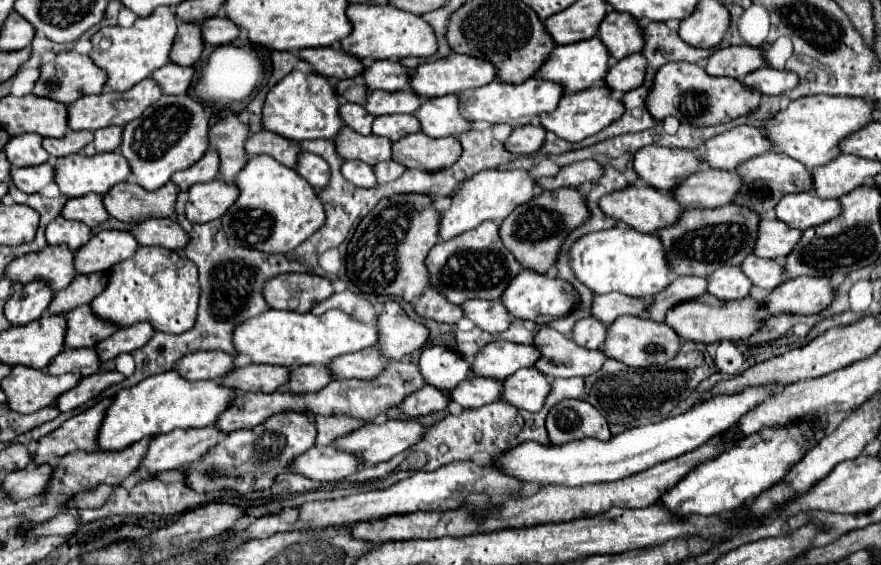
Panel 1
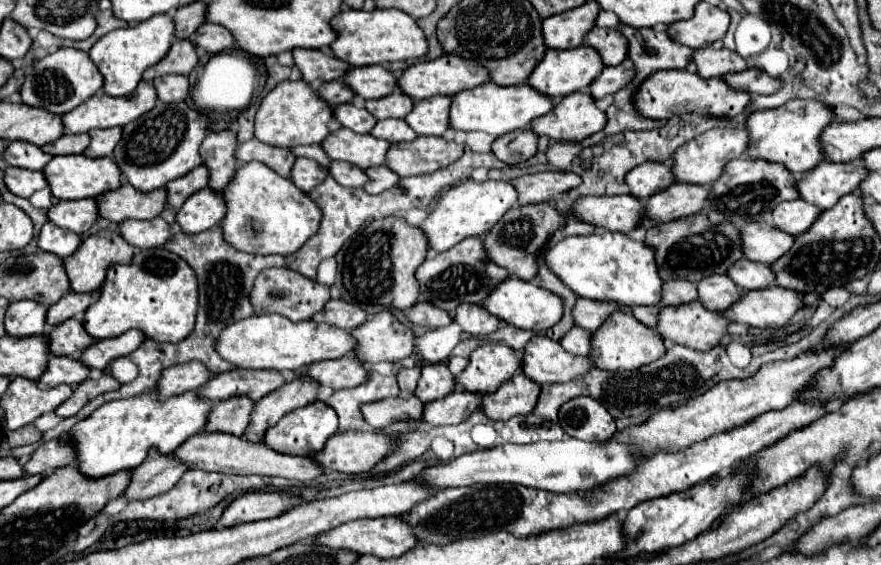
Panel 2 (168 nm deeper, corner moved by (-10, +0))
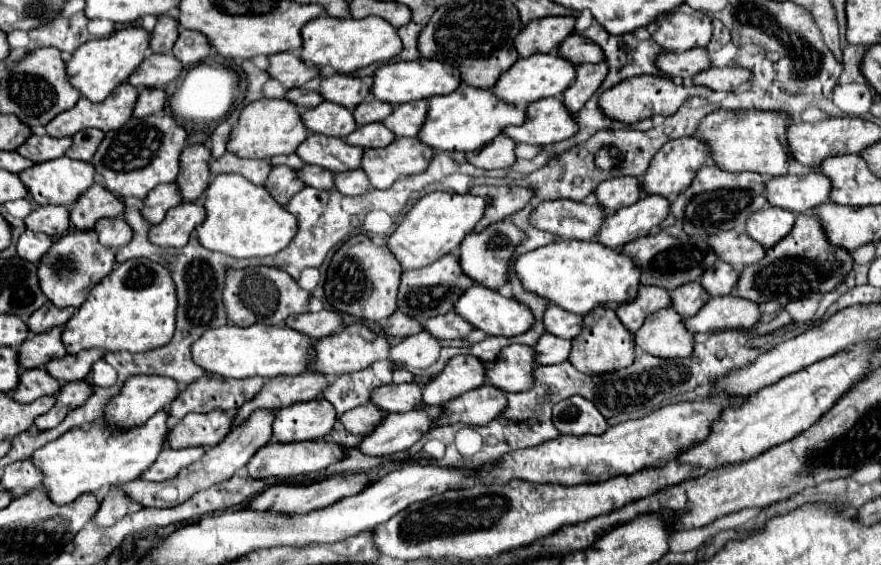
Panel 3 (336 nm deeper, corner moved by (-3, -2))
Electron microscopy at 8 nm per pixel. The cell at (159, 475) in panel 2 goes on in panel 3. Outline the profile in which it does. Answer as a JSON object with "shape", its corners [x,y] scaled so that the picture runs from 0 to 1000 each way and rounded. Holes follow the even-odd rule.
{"shape":[[[125,862],[125,873],[118,880],[118,887],[114,890],[109,912],[107,912],[107,922],[111,933],[127,933],[127,926],[132,926],[134,919],[138,919],[141,912],[148,912],[152,904],[161,901],[161,894],[148,887],[138,869],[136,862]]]}

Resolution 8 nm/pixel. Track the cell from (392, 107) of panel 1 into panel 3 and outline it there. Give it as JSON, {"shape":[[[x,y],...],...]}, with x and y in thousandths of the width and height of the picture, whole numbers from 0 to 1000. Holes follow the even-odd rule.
{"shape":[[[415,175],[400,200],[402,200],[402,211],[406,221],[418,221],[418,218],[436,214],[445,196],[447,196],[447,189],[440,182],[431,182],[429,175]]]}

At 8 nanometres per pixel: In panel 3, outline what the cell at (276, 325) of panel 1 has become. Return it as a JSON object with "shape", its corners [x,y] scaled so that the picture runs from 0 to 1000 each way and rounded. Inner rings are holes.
{"shape":[[[288,572],[284,579],[254,575],[247,582],[236,582],[218,611],[218,639],[238,664],[247,667],[316,667],[316,664],[341,664],[356,639],[354,635],[354,600],[327,579],[309,579],[300,572]]]}

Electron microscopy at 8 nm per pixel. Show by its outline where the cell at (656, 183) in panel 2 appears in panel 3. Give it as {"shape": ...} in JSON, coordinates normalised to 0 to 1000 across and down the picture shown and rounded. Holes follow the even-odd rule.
{"shape":[[[704,313],[681,324],[674,338],[674,349],[688,377],[697,377],[706,366],[720,363],[726,352],[726,342],[726,320],[722,313]]]}

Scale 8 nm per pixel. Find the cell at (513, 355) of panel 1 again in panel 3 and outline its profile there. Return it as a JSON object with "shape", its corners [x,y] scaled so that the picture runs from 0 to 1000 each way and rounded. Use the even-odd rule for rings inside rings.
{"shape":[[[518,628],[506,650],[488,671],[479,688],[481,717],[499,717],[511,706],[518,706],[552,674],[552,650],[545,635],[536,628]]]}

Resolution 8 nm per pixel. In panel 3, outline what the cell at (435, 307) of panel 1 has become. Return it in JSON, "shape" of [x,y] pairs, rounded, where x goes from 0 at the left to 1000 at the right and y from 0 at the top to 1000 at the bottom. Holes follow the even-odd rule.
{"shape":[[[454,550],[445,554],[438,568],[438,589],[447,593],[447,596],[465,596],[465,593],[477,589],[477,582],[479,582],[479,575],[472,565],[465,565],[463,558],[459,558]]]}

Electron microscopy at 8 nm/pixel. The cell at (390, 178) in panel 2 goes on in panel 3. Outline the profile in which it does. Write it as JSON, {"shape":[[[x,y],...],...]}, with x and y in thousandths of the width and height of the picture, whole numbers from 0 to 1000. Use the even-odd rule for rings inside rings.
{"shape":[[[402,299],[379,310],[379,335],[386,338],[388,345],[411,345],[420,335],[420,327],[415,306],[411,299]]]}

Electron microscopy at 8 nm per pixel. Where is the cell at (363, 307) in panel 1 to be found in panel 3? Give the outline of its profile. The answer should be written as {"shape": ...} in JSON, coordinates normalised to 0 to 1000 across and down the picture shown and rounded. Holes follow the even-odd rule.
{"shape":[[[365,547],[361,554],[331,558],[322,568],[322,575],[334,582],[334,586],[341,586],[341,589],[350,593],[352,600],[365,600],[365,596],[372,596],[372,593],[386,586],[388,582],[388,565],[386,565],[386,554]]]}

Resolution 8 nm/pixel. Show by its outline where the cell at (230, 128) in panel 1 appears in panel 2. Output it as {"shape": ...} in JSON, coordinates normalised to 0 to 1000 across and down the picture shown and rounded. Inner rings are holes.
{"shape":[[[262,228],[237,235],[233,242],[228,257],[228,278],[230,278],[230,288],[240,303],[240,313],[237,313],[240,335],[251,342],[262,324],[262,313],[269,303],[269,285],[267,285],[269,260],[271,260],[269,235]]]}

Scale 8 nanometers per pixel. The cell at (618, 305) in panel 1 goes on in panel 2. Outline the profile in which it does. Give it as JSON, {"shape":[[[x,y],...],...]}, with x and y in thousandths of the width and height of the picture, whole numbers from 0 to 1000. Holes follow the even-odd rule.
{"shape":[[[657,529],[653,547],[650,547],[650,561],[653,561],[653,575],[666,582],[666,586],[675,586],[680,582],[680,575],[684,575],[684,568],[698,554],[698,547],[703,550],[716,550],[716,547],[707,547],[707,540],[694,540],[694,533],[666,533],[666,529]]]}

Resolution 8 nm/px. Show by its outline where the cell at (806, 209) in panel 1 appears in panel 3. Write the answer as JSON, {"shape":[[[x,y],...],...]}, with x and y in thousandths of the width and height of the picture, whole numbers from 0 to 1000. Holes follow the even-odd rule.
{"shape":[[[869,366],[858,373],[847,391],[847,409],[851,423],[858,423],[865,437],[876,437],[890,423],[901,402],[901,377],[883,366]]]}

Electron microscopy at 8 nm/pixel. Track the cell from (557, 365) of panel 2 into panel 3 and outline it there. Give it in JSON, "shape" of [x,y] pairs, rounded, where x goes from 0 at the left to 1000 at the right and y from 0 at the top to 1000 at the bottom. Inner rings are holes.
{"shape":[[[577,611],[572,614],[563,639],[558,639],[552,653],[552,671],[558,685],[565,685],[574,696],[599,692],[604,685],[606,667],[606,621],[597,611]]]}

